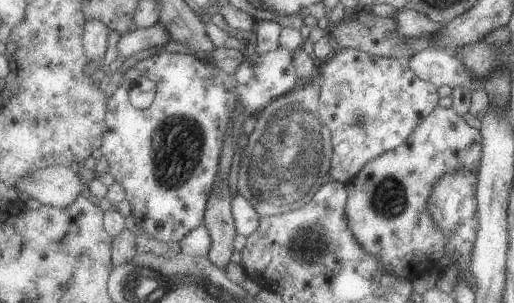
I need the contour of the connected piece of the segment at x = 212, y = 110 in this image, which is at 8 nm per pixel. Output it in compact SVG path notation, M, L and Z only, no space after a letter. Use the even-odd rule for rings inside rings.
M280 47L266 54L254 53L244 58L234 74L227 74L213 62L204 62L187 50L162 52L124 66L118 77L120 86L109 97L108 132L102 152L109 161L116 182L126 187L131 213L138 226L160 242L179 243L192 229L203 224L205 210L218 174L220 152L232 112L242 106L245 116L259 117L270 101L299 87L292 51ZM142 76L155 84L155 97L150 107L138 109L133 102L134 84Z

